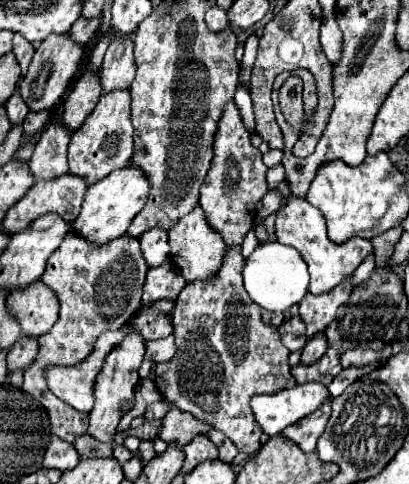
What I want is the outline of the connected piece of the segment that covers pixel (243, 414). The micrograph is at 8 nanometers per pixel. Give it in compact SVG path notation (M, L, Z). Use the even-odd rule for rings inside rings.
M232 245L226 249L222 267L210 279L188 283L182 289L172 313L178 351L170 361L158 363L154 375L164 399L210 423L232 439L240 451L252 455L260 449L262 435L250 407L252 397L290 389L296 379L290 373L290 351L282 345L278 327L262 321L262 309L242 285L244 263L242 247Z

